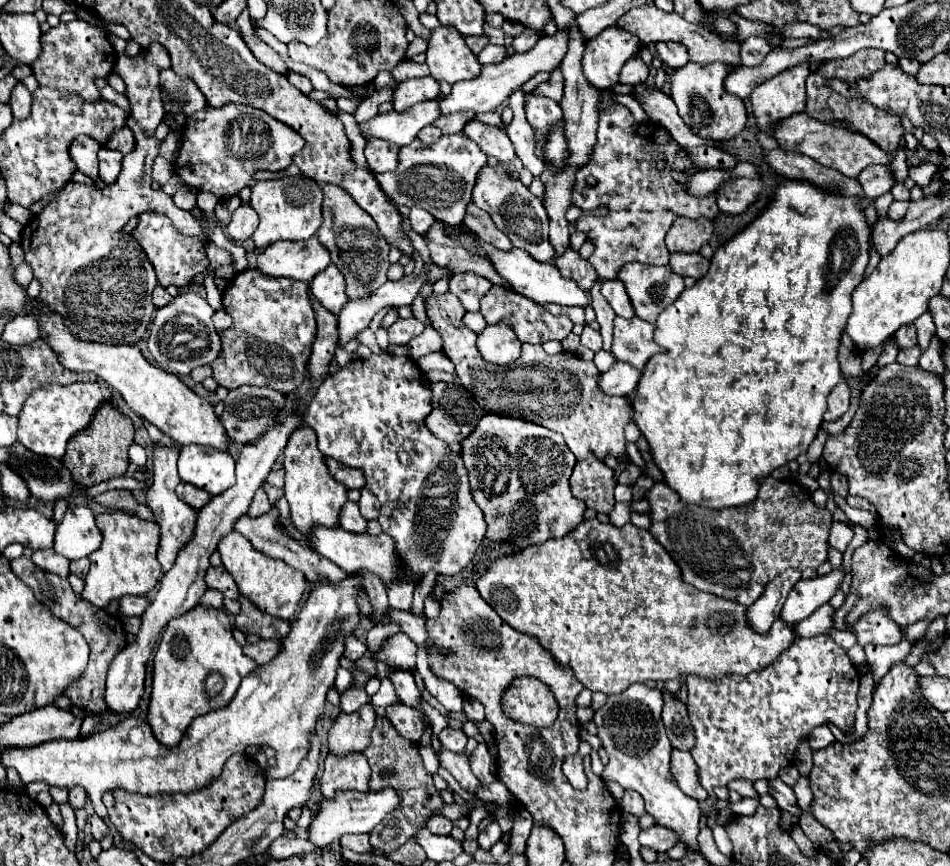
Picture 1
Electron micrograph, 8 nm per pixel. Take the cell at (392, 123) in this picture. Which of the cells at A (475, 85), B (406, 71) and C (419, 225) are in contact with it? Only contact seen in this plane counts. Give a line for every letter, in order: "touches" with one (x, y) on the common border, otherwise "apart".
A: touches (438, 107)
B: apart
C: apart

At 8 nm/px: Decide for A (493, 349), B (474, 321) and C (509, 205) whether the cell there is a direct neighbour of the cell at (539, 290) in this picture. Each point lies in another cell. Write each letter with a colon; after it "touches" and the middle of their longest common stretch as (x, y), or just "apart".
A: apart
B: apart
C: touches (531, 255)

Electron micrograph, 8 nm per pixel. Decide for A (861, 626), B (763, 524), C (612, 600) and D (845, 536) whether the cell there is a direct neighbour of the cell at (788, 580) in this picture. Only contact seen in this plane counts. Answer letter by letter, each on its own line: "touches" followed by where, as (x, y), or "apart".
A: apart
B: touches (771, 580)
C: touches (751, 626)
D: apart

